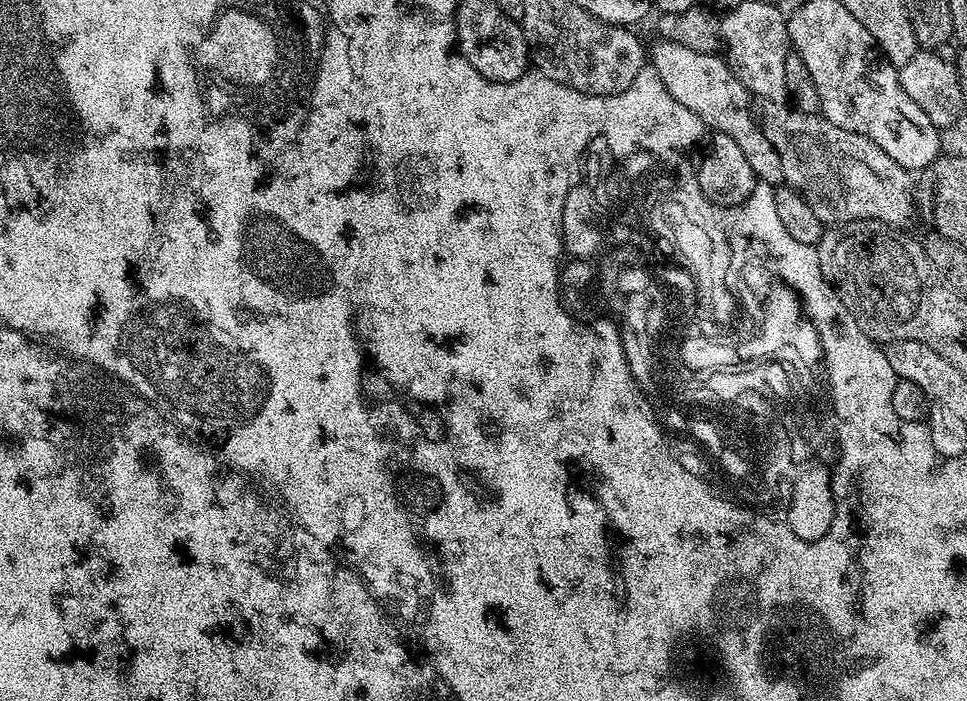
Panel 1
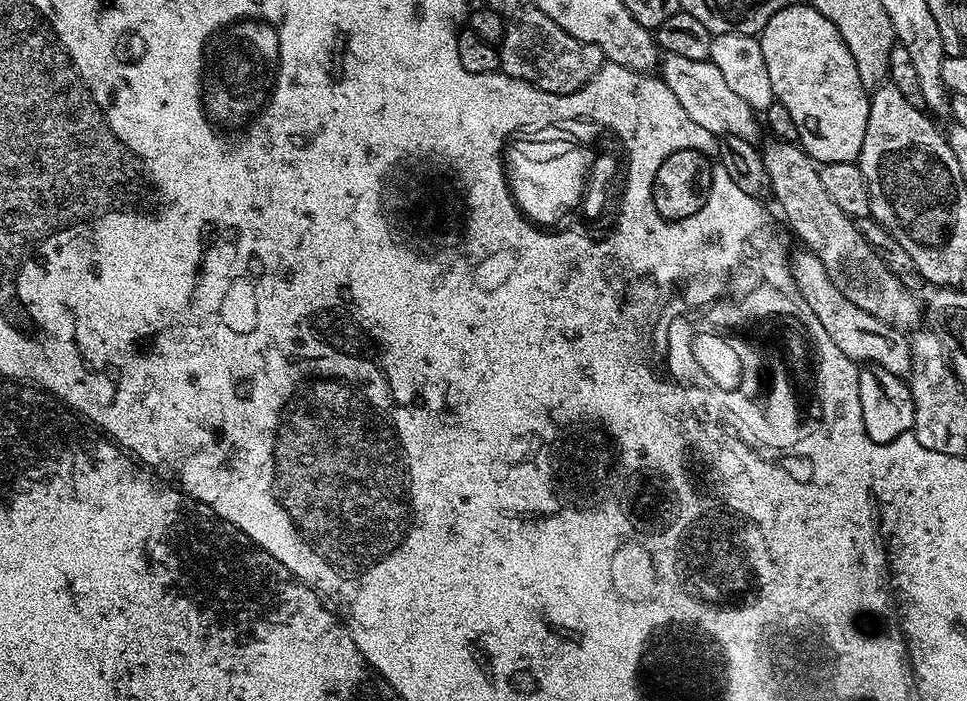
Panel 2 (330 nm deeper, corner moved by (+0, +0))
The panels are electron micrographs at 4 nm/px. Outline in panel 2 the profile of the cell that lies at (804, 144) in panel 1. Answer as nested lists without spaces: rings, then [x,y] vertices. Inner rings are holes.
[[[665,55],[658,68],[659,75],[674,90],[674,98],[682,102],[682,110],[698,122],[698,126],[710,130],[717,138],[737,136],[743,140],[755,141],[760,132],[760,124],[756,121],[757,113],[730,86],[726,86],[726,78],[722,78],[722,70],[714,66],[712,61],[695,60],[694,58],[678,58]]]

